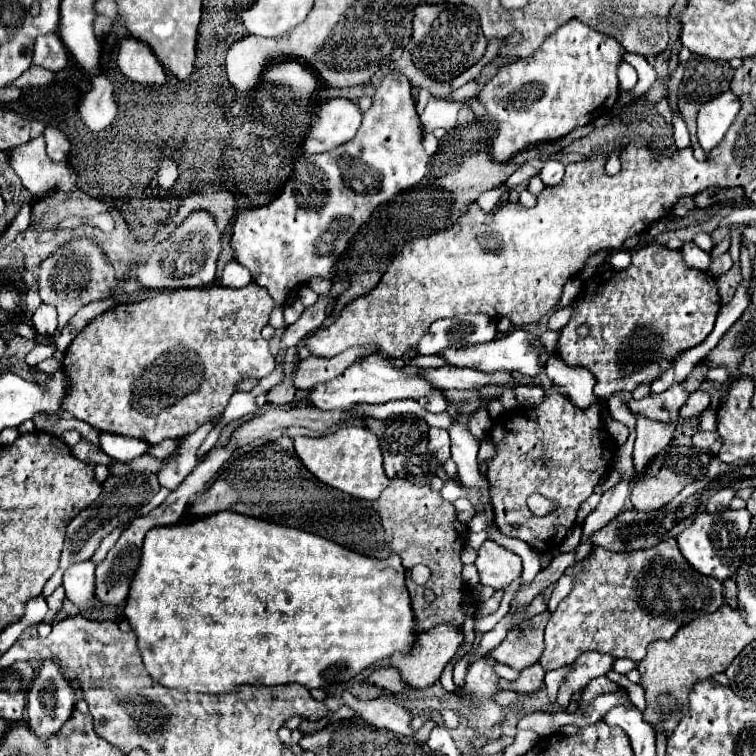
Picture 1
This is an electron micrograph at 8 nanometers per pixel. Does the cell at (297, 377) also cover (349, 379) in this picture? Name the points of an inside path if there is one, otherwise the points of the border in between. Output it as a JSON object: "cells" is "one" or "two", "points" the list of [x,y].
{"cells":"two","points":[[306,392],[311,390],[311,387],[337,378],[346,368],[349,368],[354,362],[359,360]]}

